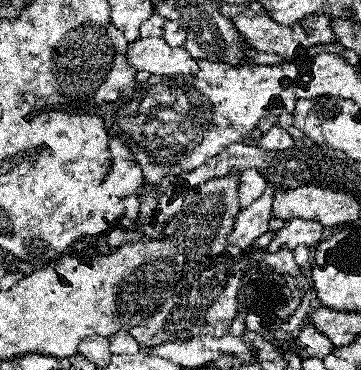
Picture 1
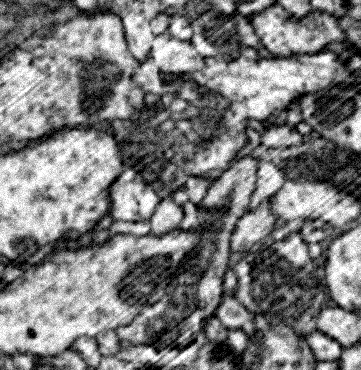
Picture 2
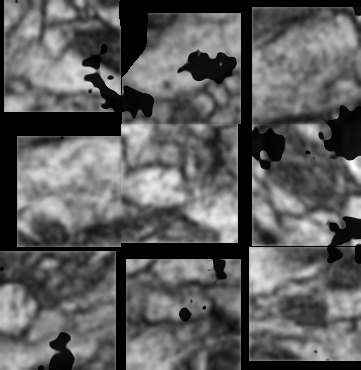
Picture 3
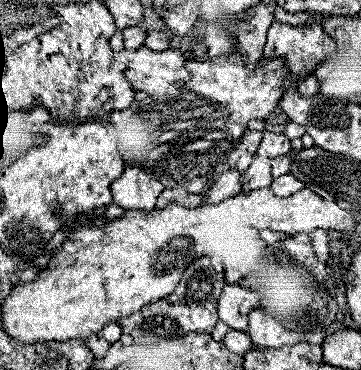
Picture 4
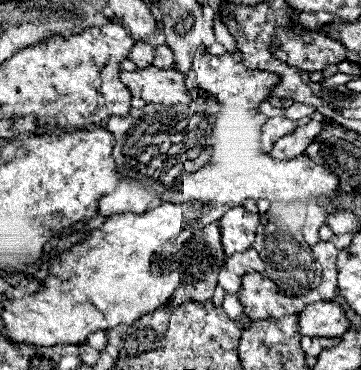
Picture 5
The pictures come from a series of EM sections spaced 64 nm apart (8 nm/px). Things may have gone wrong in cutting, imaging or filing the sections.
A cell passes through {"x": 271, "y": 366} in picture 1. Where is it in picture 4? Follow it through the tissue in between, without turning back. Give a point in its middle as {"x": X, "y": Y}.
{"x": 237, "y": 301}

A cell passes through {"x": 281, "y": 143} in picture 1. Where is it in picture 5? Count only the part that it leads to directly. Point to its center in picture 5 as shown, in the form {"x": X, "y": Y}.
{"x": 275, "y": 127}

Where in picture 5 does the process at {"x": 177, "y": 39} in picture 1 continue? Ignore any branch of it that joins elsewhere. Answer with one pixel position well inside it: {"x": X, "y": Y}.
{"x": 163, "y": 58}

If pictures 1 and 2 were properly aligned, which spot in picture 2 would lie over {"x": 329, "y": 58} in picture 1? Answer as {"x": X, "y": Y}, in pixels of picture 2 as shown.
{"x": 340, "y": 57}

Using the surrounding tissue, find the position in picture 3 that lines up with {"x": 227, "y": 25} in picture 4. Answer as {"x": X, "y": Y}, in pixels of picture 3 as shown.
{"x": 212, "y": 138}

